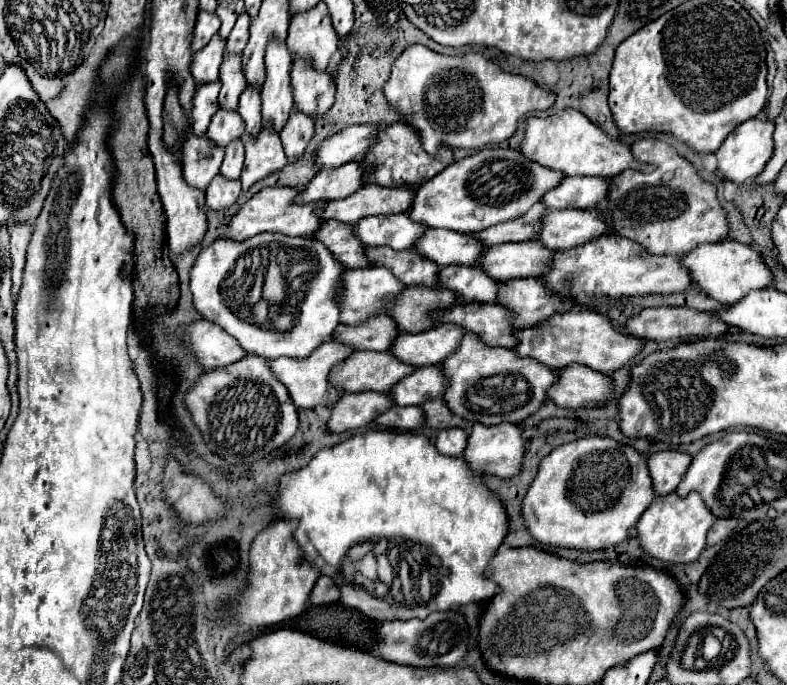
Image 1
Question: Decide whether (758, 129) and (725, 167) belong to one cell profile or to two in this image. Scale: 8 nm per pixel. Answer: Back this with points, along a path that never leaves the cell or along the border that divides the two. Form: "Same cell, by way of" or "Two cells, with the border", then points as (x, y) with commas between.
Same cell, by way of (735, 158)

